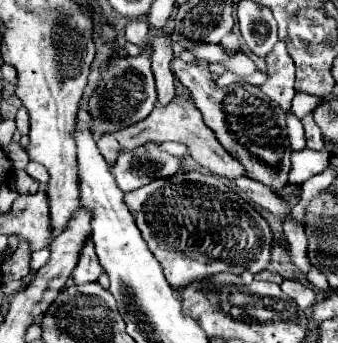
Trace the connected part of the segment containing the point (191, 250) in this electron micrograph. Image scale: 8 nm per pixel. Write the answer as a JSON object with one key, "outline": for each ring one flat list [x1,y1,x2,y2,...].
{"outline":[[199,171,151,181,143,189,125,193,125,203,131,209,151,253,163,265,173,291,181,291,193,281,223,271,235,275,251,271,257,275,271,263,273,231,263,215,229,187,219,189,205,183,203,173]]}

